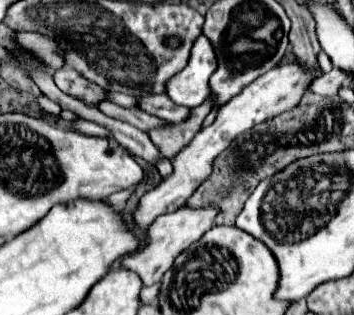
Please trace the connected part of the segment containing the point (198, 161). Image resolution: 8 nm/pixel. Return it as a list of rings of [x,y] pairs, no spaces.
[[[295,63],[277,65],[275,69],[269,69],[265,75],[261,75],[251,85],[247,85],[247,89],[243,89],[239,95],[235,95],[229,103],[225,103],[219,109],[217,119],[209,127],[203,127],[193,137],[191,145],[185,147],[175,159],[171,159],[173,173],[167,175],[157,187],[153,187],[149,193],[145,193],[139,199],[139,205],[131,213],[135,229],[145,231],[159,215],[171,213],[171,211],[183,207],[185,201],[191,197],[191,193],[199,187],[199,183],[211,173],[213,159],[219,153],[223,153],[239,133],[263,123],[263,121],[267,121],[267,119],[271,119],[271,117],[275,117],[275,115],[279,115],[279,113],[283,113],[283,111],[287,111],[295,105],[299,105],[301,95],[307,91],[309,77],[311,77],[311,73],[307,73],[307,69],[303,69],[301,65],[295,65]]]

